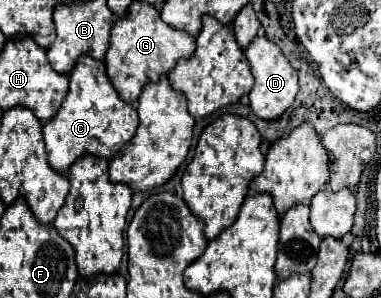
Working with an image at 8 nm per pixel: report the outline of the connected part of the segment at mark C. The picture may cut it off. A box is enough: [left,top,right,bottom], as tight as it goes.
[43,56,137,174]

